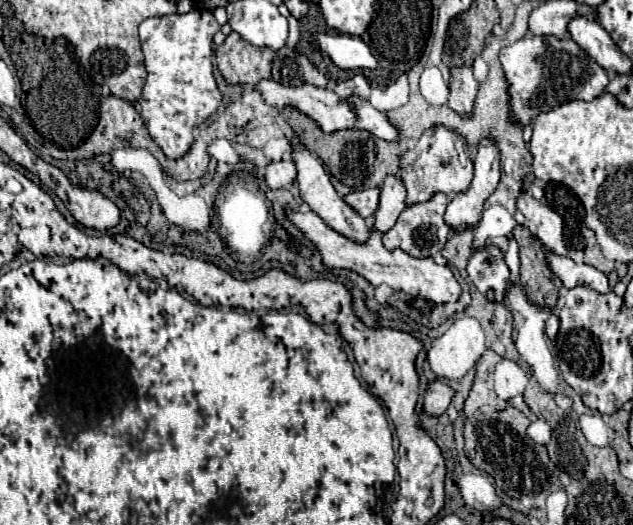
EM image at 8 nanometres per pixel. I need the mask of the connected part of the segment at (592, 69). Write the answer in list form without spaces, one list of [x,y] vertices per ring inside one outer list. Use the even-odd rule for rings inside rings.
[[[523,37],[501,49],[499,59],[509,77],[513,117],[517,117],[521,125],[527,125],[537,113],[553,109],[553,105],[559,105],[561,101],[591,101],[601,95],[609,83],[607,71],[601,69],[571,37],[563,41],[555,37]]]

